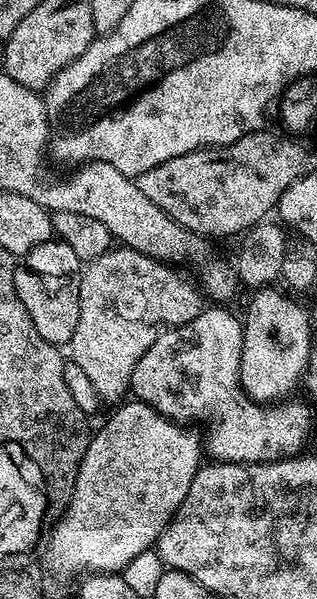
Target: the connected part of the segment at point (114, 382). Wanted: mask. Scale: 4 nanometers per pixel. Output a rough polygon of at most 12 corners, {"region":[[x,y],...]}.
{"region":[[113,247],[81,271],[70,360],[123,401],[161,334],[202,311],[163,260]]}

